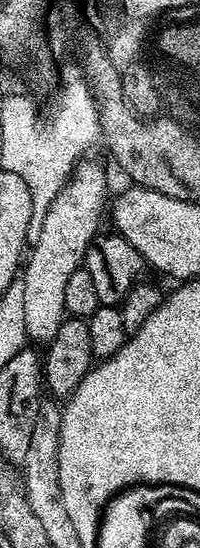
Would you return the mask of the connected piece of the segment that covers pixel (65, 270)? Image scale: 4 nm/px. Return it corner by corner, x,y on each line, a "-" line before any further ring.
82,161
75,166
68,182
53,199
42,221
38,241
31,246
27,261
29,255
30,259
28,263
25,262
20,277
24,287
23,312
26,335
31,342
38,341
40,345
49,344
65,320
65,284
68,283
72,271
83,264
87,247
101,228
99,218
106,199
108,173
97,162
88,162

